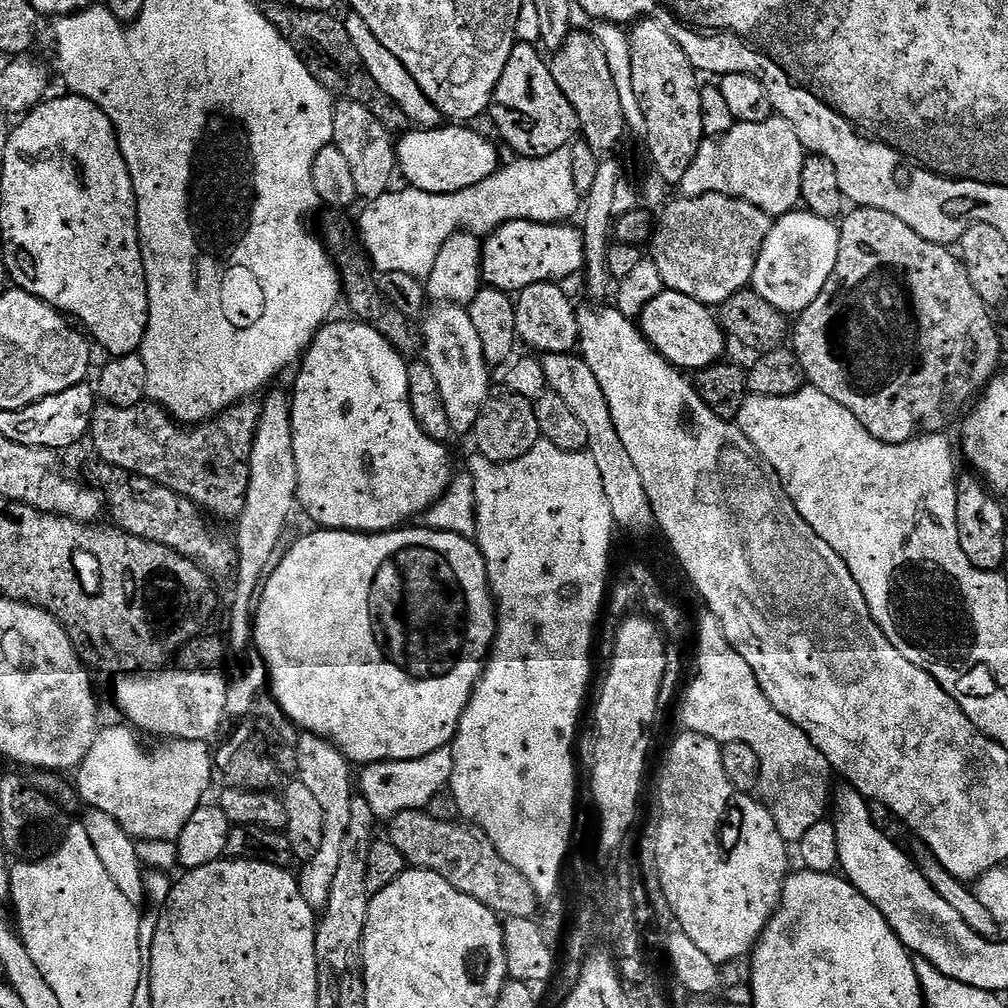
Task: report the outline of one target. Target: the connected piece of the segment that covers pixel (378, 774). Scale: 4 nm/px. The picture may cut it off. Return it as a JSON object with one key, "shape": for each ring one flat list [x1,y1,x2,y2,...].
{"shape":[[451,747,439,748,413,760,387,760,365,764,358,772,358,792,366,798,366,802,370,802,370,810,374,815,387,822,406,810,427,809,430,798,449,787,453,770]]}

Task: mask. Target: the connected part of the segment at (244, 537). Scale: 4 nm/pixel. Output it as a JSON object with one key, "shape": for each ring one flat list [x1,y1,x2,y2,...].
{"shape":[[273,390,266,394,269,395,259,407,259,426,256,428,254,446,251,447,250,486,243,512,236,520,236,588,230,606,230,632,226,634,229,655,234,658,242,656,251,647,254,615,249,612,249,602,258,585,258,576,267,565,278,540,287,531,287,522,298,502,298,470,294,455,291,395,287,391]]}

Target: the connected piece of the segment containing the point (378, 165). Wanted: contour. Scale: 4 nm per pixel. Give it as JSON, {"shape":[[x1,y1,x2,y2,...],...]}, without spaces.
{"shape":[[340,100,335,105,332,143,336,145,338,150,342,150,342,154,346,157,346,163,350,166,350,171,354,173,354,186,357,197,361,201,377,200,379,196,390,191,393,187,392,179,397,179,398,176,394,136,393,133,386,130,386,126,382,126,382,122,378,122,378,118,374,118,374,114,370,114,366,105,353,100]]}

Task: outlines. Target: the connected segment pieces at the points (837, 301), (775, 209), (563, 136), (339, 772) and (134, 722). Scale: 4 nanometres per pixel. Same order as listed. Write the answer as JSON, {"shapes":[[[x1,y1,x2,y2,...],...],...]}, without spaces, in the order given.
{"shapes":[[[859,206,853,207,851,210,853,212,849,211,838,224,840,241,838,242,838,262,834,262,834,274,830,274,822,294,818,294,818,298,814,298,814,302,810,302,806,311,795,317,794,327,790,332,790,348,796,352,798,361,801,362,802,368,805,370,807,383,813,388,822,390,822,394,826,394,826,398,834,398,834,402,838,402,838,406,846,406,846,410,850,410,850,414,854,414,854,418,858,418,858,422,862,422,864,429,884,444,905,444,908,440,917,440,919,436,943,433,944,427,960,411,963,413,987,388,1001,367,1001,329,996,328,991,314,988,313,991,312,990,305,982,302,982,298,978,298,974,286,970,286,970,278,964,269,964,262,951,247,935,244,922,238,922,234,918,234,906,222,902,222,902,218,894,218,894,214,886,214,886,210,874,210]],[[773,118,766,122,737,122,726,134,706,138,700,144,690,170,680,179,680,196,722,194,745,200,766,215,779,218,801,203,802,166,806,149,790,122]],[[516,43,490,105,490,117,496,123,501,138,520,158,554,154,554,150,569,147,578,136,574,106,570,106,570,102,566,102,566,94,558,90,549,61,543,60,539,51,541,49,536,44]],[[311,734,301,735,298,746,294,751,296,757,296,768,298,778,306,782,306,787,314,794,314,799,322,806,322,847,314,858,303,861,301,872,298,872,302,898,311,906,313,912,323,913,326,902,330,898,330,886,334,886,334,873,338,870,338,857,342,854,342,841,346,839,346,826,350,826,350,802,354,795,354,768,337,748,332,745,331,740,325,740,322,736]],[[161,671,151,678,140,674,124,674,119,677,116,684,116,704,125,716,127,723,141,733,153,732,156,736,168,736,172,740,202,740,211,741,211,736,223,726,228,716,226,710,226,694,228,693,228,680,215,672,176,672]]]}

